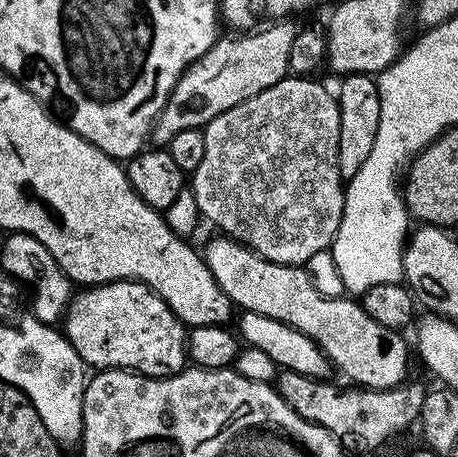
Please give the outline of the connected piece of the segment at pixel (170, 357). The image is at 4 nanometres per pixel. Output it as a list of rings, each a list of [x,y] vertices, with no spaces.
[[[122,280],[119,282],[103,282],[100,286],[90,286],[80,291],[82,294],[74,293],[71,301],[63,315],[63,333],[68,338],[69,343],[72,344],[75,352],[79,352],[81,359],[85,361],[86,367],[96,368],[98,371],[102,370],[133,370],[134,368],[145,368],[148,362],[181,362],[186,361],[187,358],[187,330],[180,318],[176,318],[171,312],[171,308],[154,292],[147,284],[142,282],[135,282],[132,280]]]

